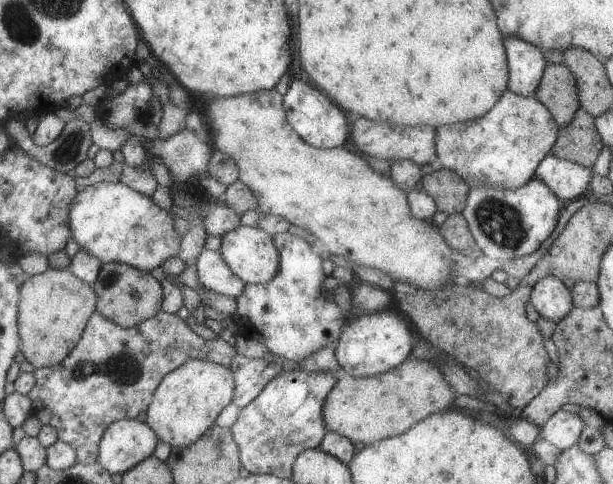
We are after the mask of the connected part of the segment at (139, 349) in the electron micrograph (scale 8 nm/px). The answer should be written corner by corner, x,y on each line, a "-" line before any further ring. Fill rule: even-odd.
160,310
154,317
136,327
123,328
96,311
88,320
80,341
65,360
33,371
35,384
27,396
32,400
32,415
44,426
52,426
57,431
58,439
75,449
78,462
90,465
98,462
99,443
106,428
118,420
136,418
138,413
147,411
156,388
167,373
189,359
204,360
230,368
236,354
236,348
222,338
207,340
194,333
176,314

